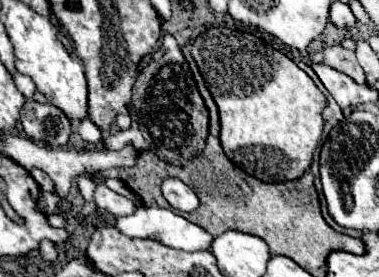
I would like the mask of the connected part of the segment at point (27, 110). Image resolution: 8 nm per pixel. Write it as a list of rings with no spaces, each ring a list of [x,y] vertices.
[[[28,99],[22,107],[20,123],[26,135],[38,145],[62,147],[68,143],[70,121],[58,107],[50,103],[36,103]]]

